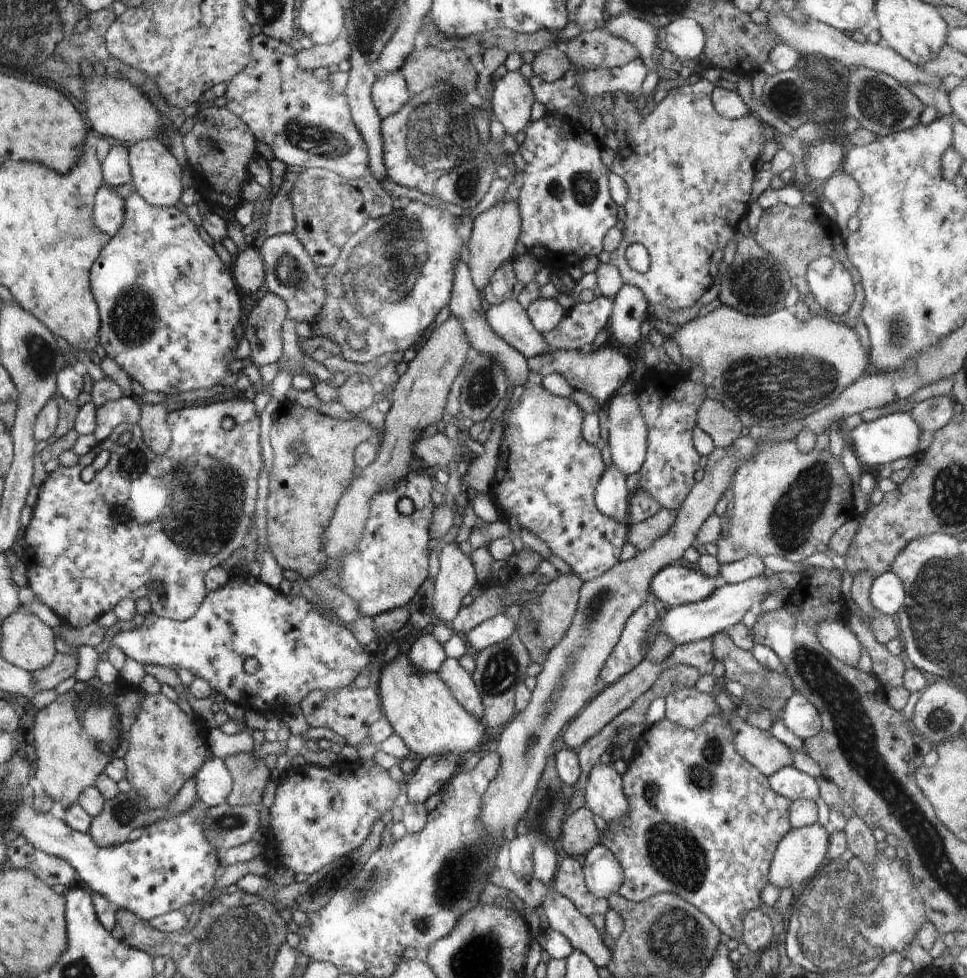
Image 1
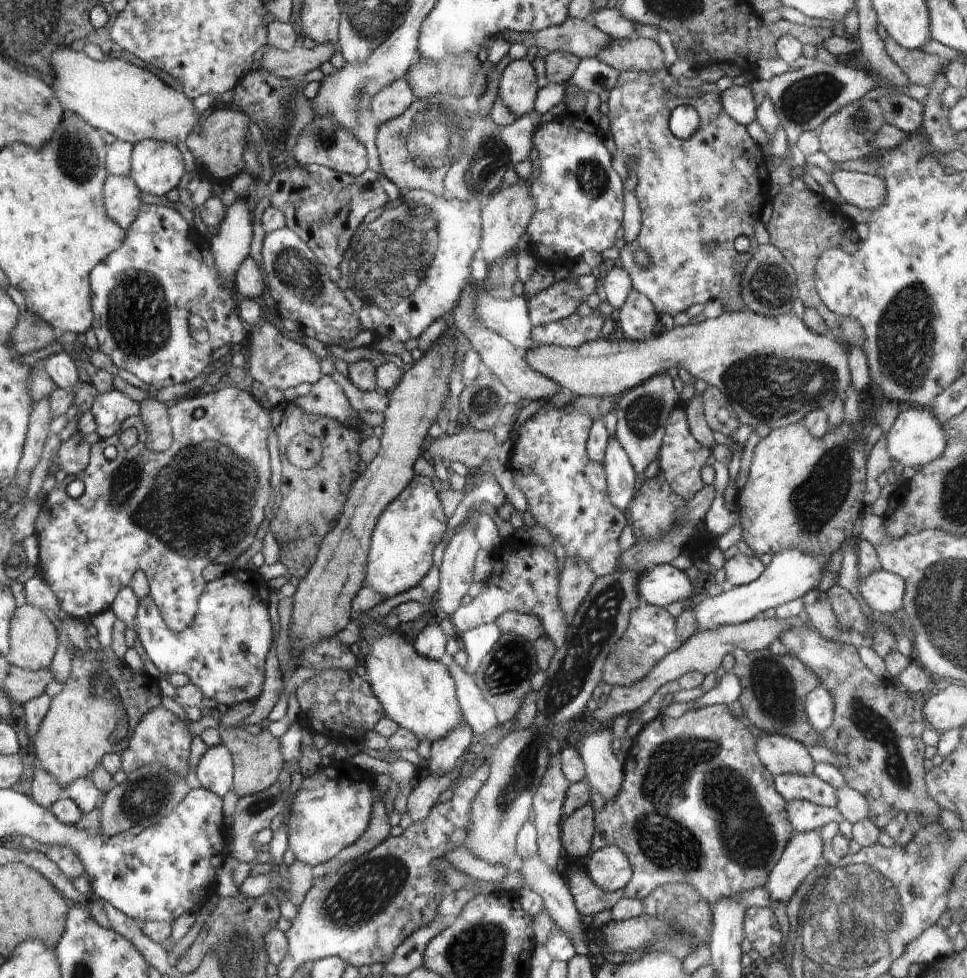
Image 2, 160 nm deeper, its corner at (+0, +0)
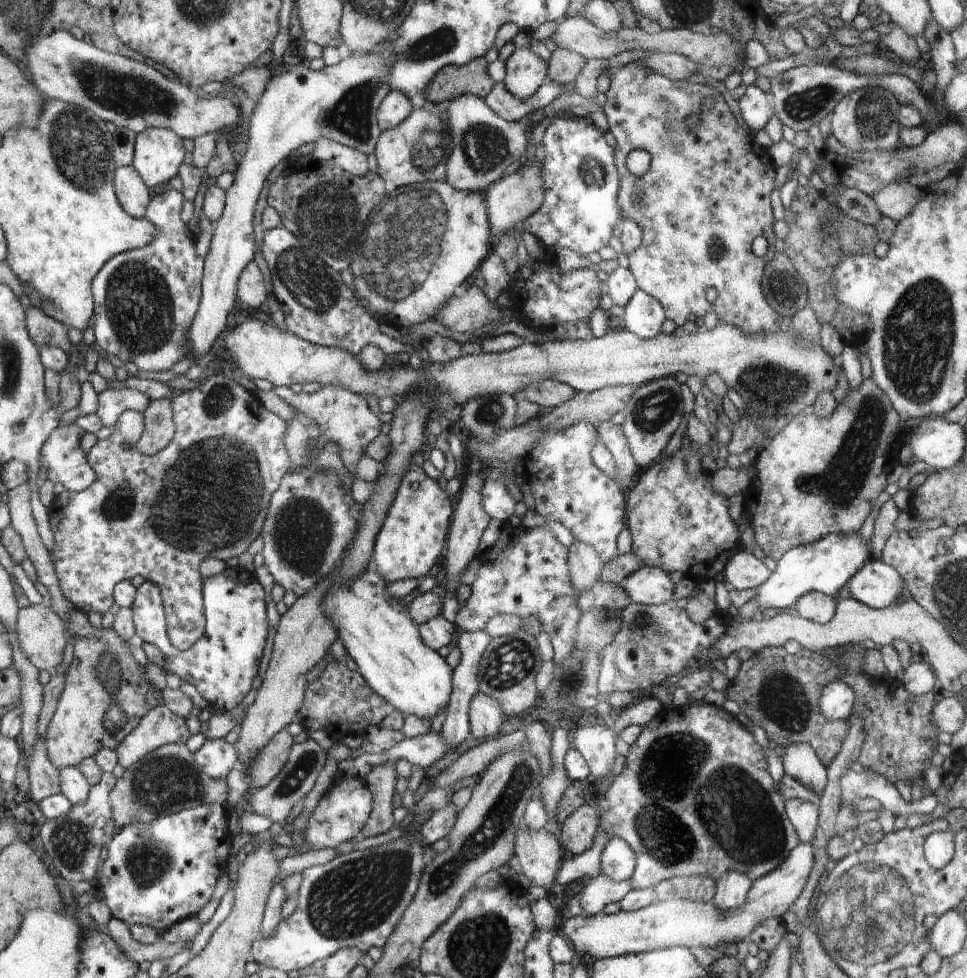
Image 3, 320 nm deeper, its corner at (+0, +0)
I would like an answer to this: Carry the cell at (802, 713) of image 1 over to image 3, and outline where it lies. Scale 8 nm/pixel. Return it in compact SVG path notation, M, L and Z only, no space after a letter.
M837 680L822 688L818 708L826 720L848 720L854 702L854 692L850 690L850 686Z

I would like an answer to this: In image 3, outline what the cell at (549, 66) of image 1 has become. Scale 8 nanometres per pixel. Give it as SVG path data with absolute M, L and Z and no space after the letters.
M557 48L547 62L547 77L560 85L575 82L587 60L580 54L567 49Z

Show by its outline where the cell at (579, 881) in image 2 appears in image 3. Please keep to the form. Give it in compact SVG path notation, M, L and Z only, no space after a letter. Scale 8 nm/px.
M599 875L583 882L578 898L586 914L596 915L598 912L602 914L605 906L619 902L631 889L629 880L612 882L610 878Z

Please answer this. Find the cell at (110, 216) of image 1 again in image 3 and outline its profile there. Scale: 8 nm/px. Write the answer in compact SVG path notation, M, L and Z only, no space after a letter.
M132 164L126 167L116 167L113 184L122 210L132 218L145 217L146 206L151 200L150 192L136 168Z

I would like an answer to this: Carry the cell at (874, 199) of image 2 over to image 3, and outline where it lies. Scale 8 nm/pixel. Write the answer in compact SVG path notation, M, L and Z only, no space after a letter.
M890 182L870 196L882 216L900 223L920 200L920 189L907 182Z

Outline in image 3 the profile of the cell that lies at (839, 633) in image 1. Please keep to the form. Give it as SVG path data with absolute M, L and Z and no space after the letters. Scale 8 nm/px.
M812 591L796 600L793 608L796 609L801 618L824 625L835 616L836 599Z

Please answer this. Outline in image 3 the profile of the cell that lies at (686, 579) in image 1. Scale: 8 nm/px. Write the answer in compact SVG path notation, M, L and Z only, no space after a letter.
M642 565L622 583L631 603L660 605L672 600L676 582L662 568Z

